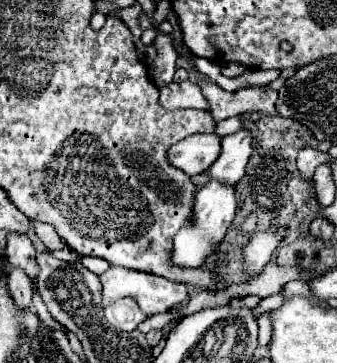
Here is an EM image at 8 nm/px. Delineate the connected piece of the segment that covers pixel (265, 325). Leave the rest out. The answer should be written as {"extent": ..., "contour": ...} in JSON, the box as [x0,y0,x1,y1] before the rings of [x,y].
{"extent":[257,313,272,347],"contour":[[[263,313],[257,319],[257,322],[258,322],[259,346],[260,347],[267,346],[272,335],[272,321],[268,313]]]}

